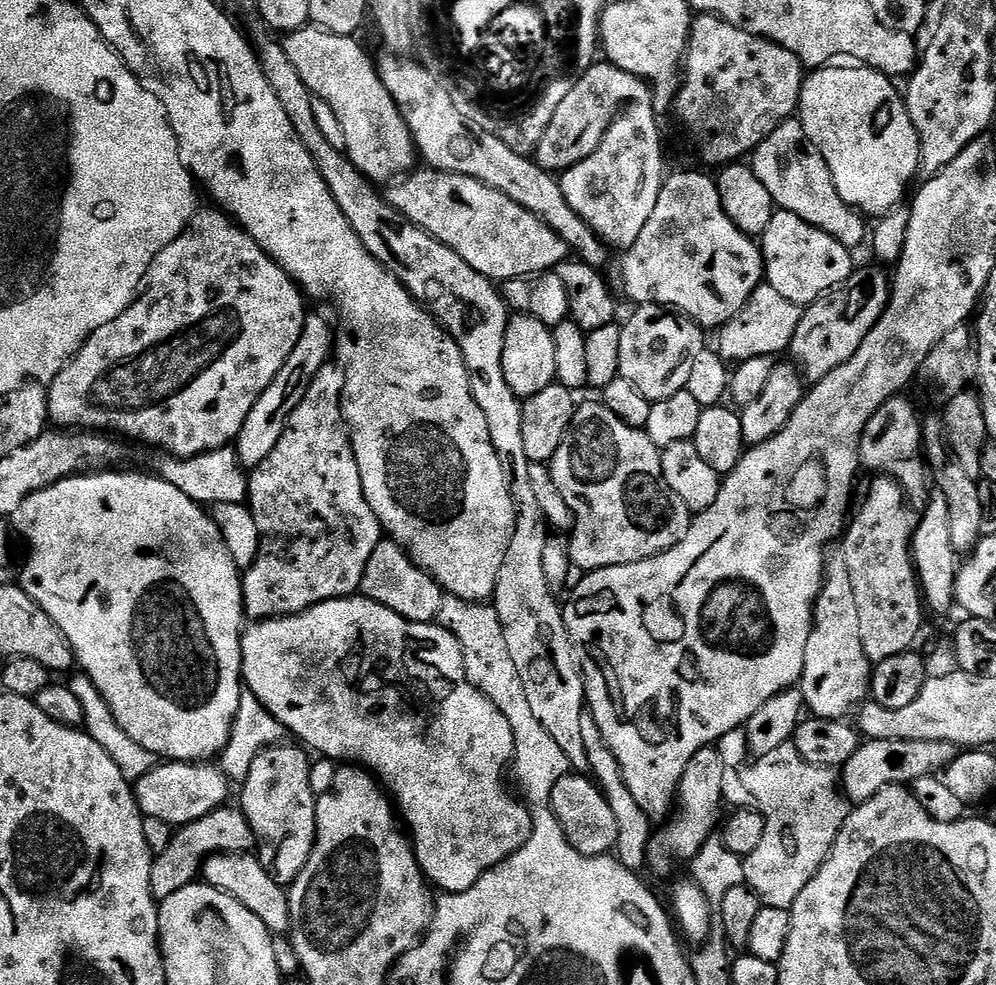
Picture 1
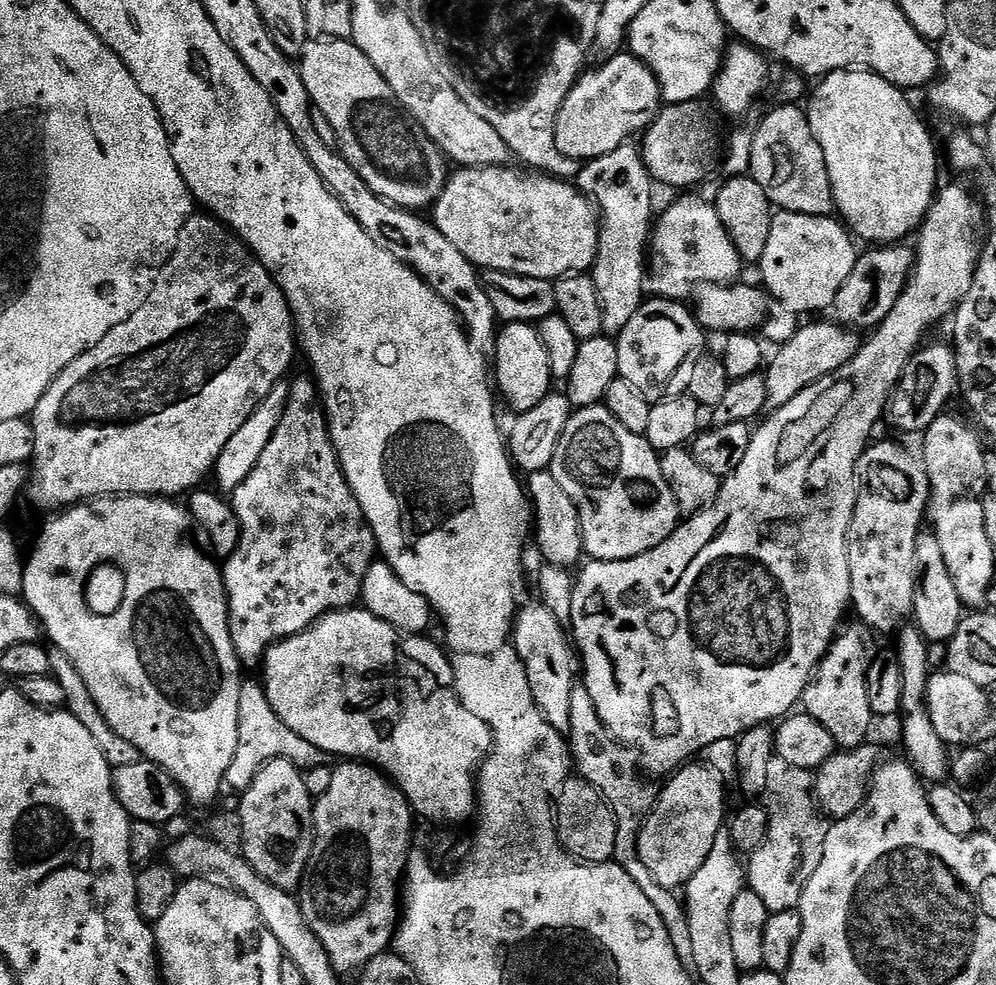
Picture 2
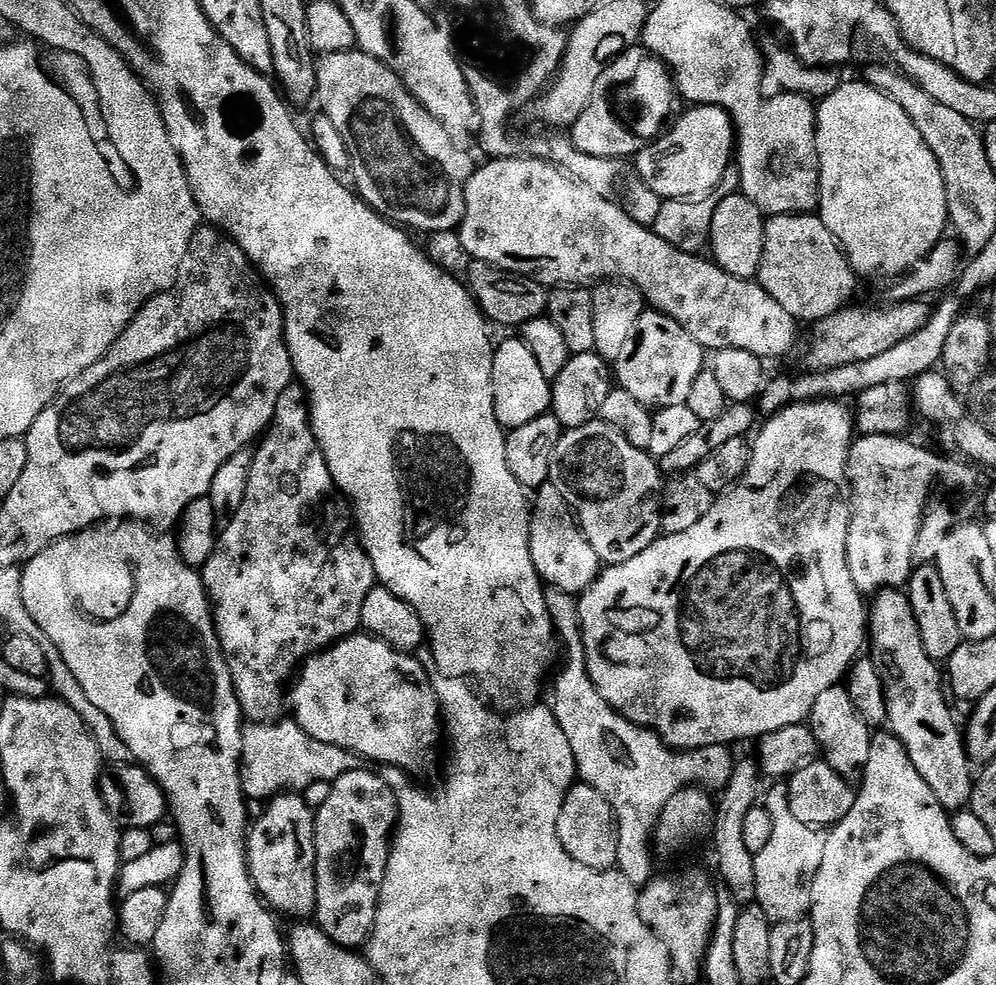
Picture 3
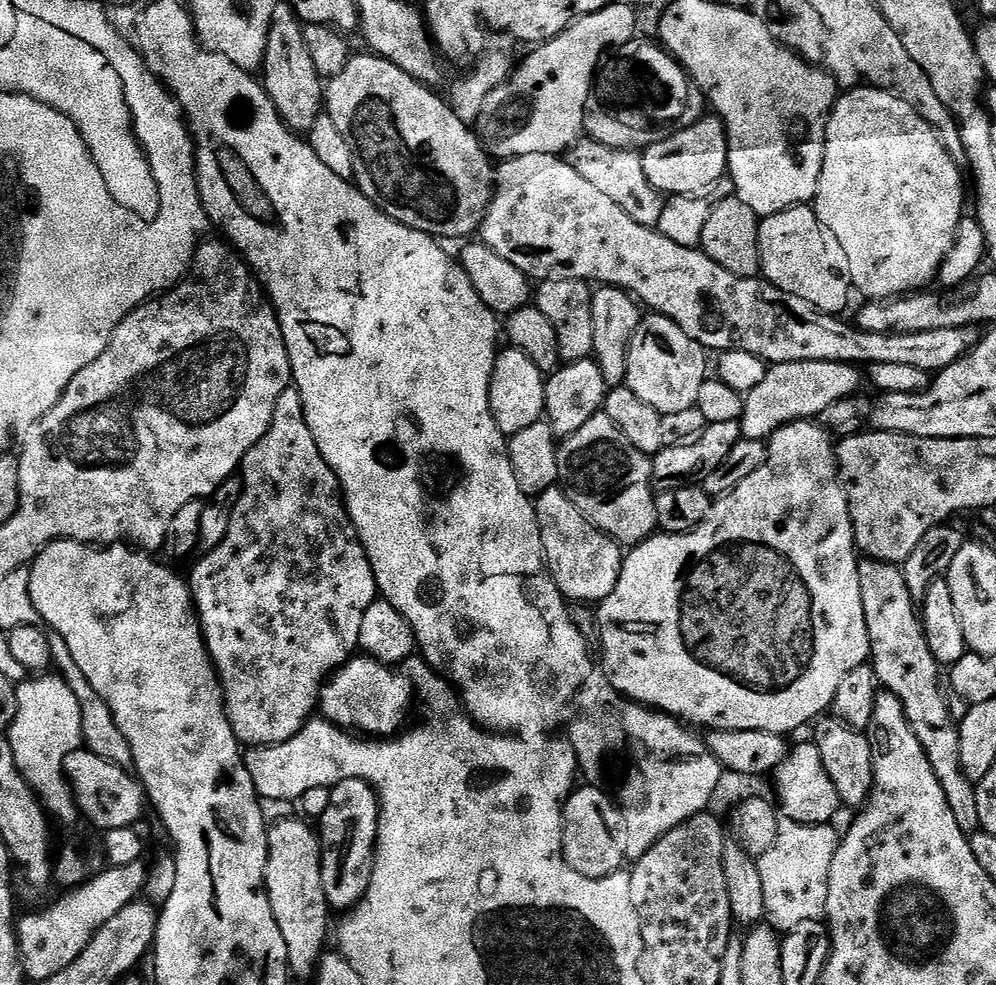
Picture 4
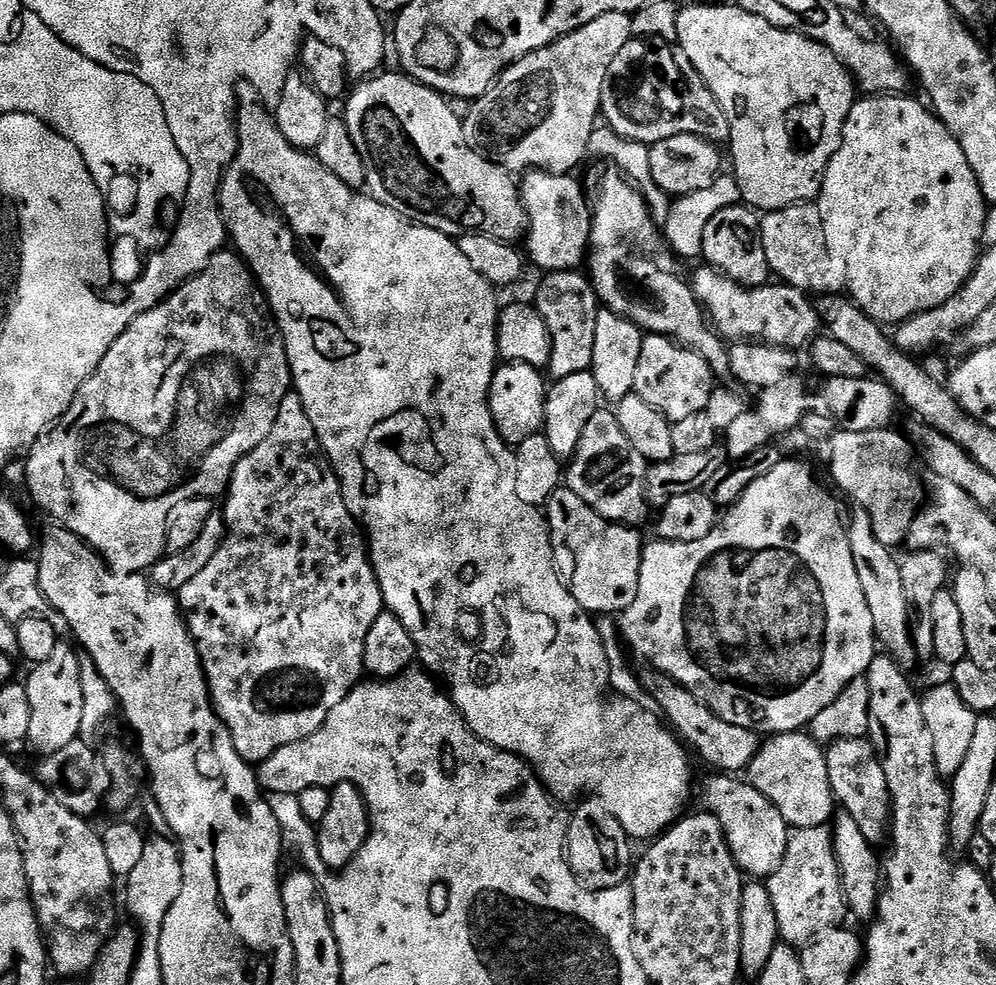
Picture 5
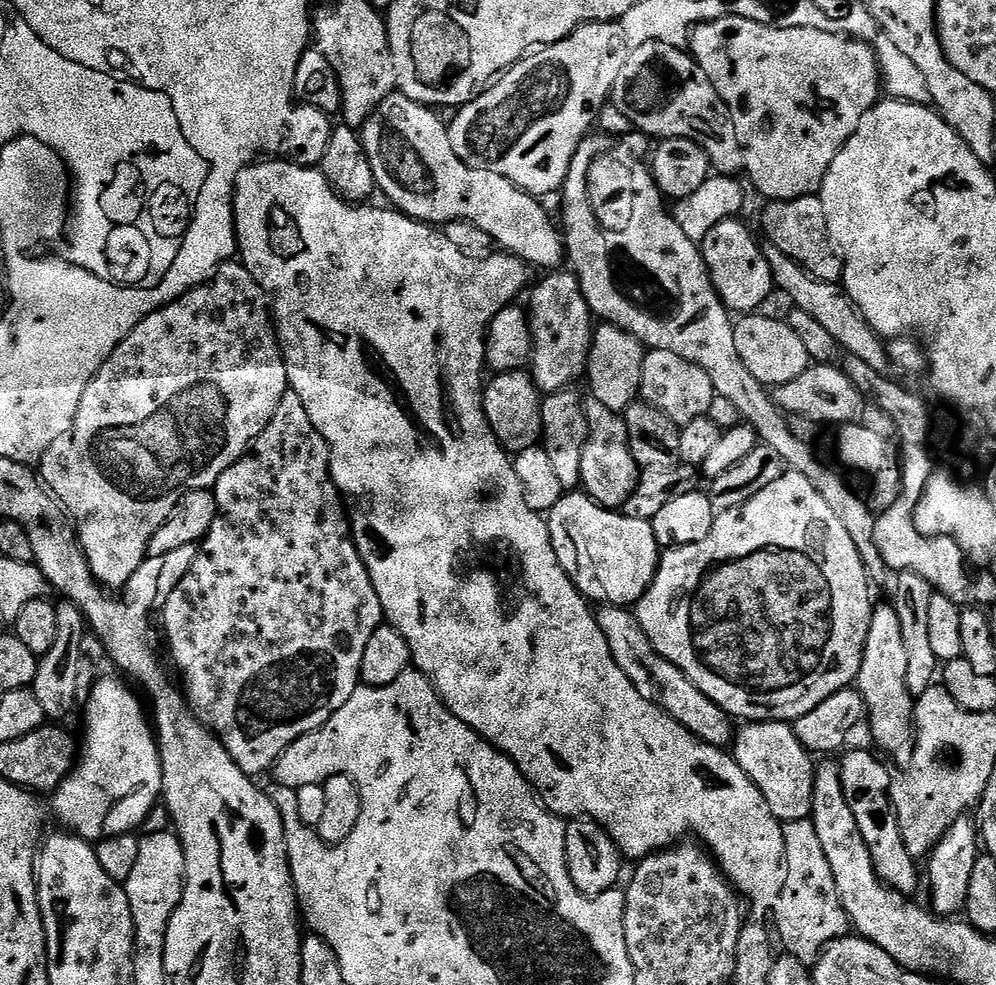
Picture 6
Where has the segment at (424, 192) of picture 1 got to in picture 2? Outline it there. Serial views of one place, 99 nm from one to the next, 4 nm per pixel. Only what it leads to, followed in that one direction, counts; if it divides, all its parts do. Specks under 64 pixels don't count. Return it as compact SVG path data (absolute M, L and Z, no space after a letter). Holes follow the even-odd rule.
M497 166L494 168L460 168L453 171L448 177L448 185L444 187L444 193L436 199L434 207L431 209L430 216L434 221L436 228L462 254L471 264L475 264L477 269L487 270L489 272L509 272L515 276L529 276L539 280L557 281L561 276L571 276L573 274L584 274L596 263L598 246L600 245L600 217L598 209L589 197L580 191L575 183L567 179L557 179L555 176L547 174L528 174L532 176L523 176L520 172L515 172L512 166Z

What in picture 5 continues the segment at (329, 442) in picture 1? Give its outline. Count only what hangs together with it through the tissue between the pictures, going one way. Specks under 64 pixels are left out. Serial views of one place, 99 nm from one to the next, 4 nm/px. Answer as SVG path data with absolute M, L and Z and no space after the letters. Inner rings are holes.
M289 390L286 398L282 398L282 406L278 406L278 418L274 418L274 426L270 434L251 448L232 472L226 489L228 501L222 505L224 514L224 541L218 546L214 558L186 586L178 590L180 611L184 613L184 623L192 635L192 642L200 655L204 667L204 676L208 679L208 694L212 697L212 706L216 709L216 717L230 730L230 738L234 742L234 750L243 760L256 766L260 761L270 758L274 750L282 746L290 746L290 742L298 742L310 734L314 734L326 722L330 710L338 706L351 694L352 689L361 683L364 671L364 651L366 650L366 634L370 634L370 626L374 626L374 618L385 611L382 590L378 586L378 578L372 569L372 561L368 554L365 533L357 524L346 502L342 498L340 480L336 476L332 463L324 454L318 434L310 417L306 415L306 406L302 406L302 398Z

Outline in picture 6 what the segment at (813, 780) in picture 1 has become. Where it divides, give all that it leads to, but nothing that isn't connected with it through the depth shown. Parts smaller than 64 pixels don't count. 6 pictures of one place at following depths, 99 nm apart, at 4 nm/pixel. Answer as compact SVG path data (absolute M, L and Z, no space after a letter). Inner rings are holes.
M811 819L784 824L784 861L788 869L780 896L774 901L774 932L779 943L780 940L784 943L783 951L787 955L812 966L831 940L849 935L850 925L842 898L838 898L838 886L830 862L826 862L822 842L818 842L818 830L814 830Z

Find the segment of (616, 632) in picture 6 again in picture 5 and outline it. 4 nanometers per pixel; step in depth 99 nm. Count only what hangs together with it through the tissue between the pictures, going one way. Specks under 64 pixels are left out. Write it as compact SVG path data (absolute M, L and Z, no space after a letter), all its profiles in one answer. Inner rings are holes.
M655 670L644 671L648 672L639 673L644 691L652 696L663 719L695 755L697 752L712 770L719 770L724 774L740 774L747 769L748 763L754 758L762 743L757 733L746 730L746 726L734 726L718 718L718 714L714 714L710 706L706 706L678 682L674 682L674 678Z

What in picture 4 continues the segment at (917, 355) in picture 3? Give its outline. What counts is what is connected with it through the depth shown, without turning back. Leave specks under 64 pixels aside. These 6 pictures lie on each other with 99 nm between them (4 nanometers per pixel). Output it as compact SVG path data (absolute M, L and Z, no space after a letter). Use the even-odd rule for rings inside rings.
M786 362L767 369L765 378L744 396L744 412L739 418L745 440L767 441L782 426L795 420L818 418L828 406L855 397L860 391L862 372L857 365L842 362Z

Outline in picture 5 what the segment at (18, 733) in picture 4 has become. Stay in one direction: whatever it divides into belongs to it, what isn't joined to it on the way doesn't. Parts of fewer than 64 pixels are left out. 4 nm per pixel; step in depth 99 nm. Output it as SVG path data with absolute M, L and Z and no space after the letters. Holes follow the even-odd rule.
M61 642L54 646L46 662L31 669L26 687L30 694L30 730L26 741L36 754L47 754L62 750L66 742L74 742L82 726L82 661L81 653L71 643Z

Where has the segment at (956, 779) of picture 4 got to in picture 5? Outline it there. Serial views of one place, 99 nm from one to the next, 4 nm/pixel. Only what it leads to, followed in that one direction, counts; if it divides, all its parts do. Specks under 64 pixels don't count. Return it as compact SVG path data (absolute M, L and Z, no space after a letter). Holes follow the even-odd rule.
M861 511L856 517L847 521L848 541L854 554L854 570L858 570L858 582L862 582L862 594L866 594L866 606L870 606L870 618L874 618L876 639L883 651L891 656L901 668L912 670L918 663L916 647L912 641L912 623L908 621L906 606L906 589L902 587L902 570L900 560L893 549L882 546L878 538L874 538L874 528L870 526L870 518Z

